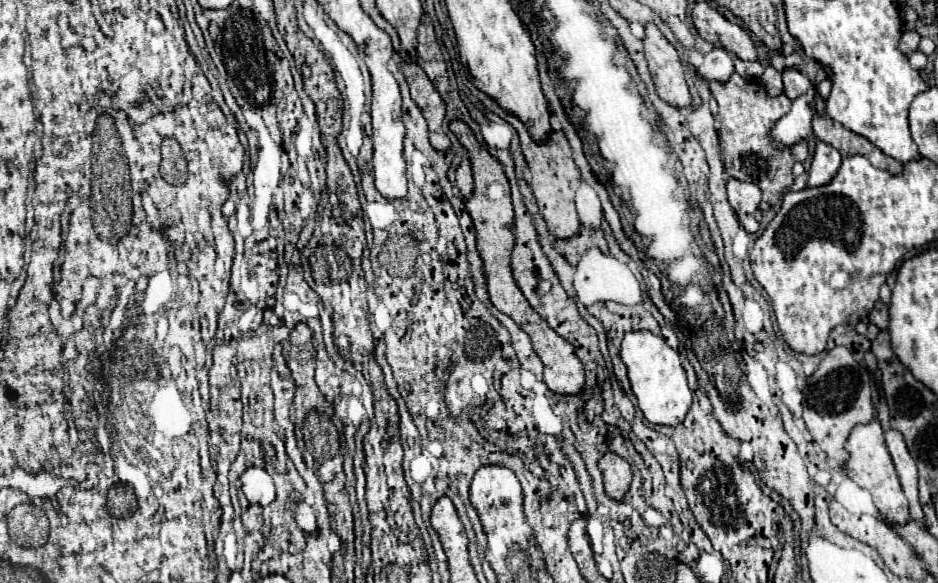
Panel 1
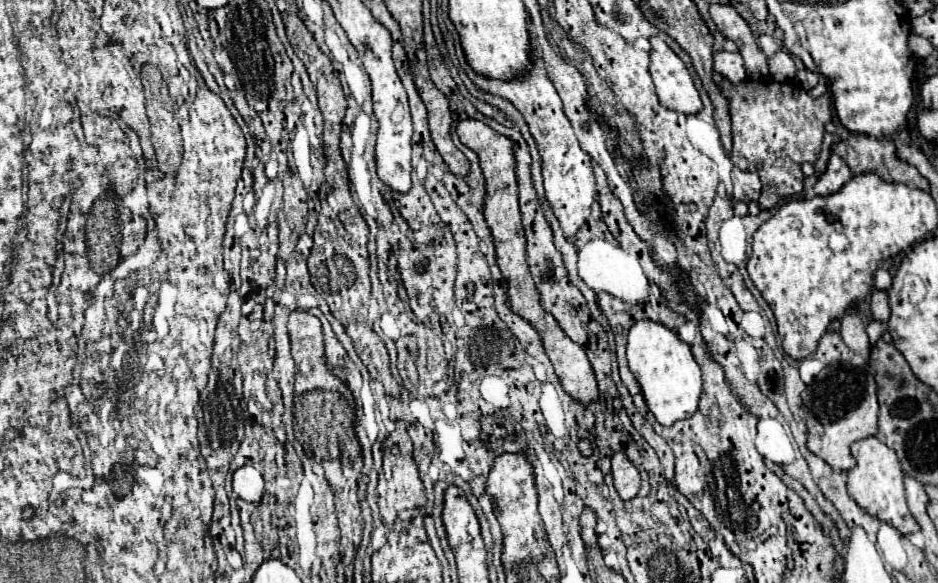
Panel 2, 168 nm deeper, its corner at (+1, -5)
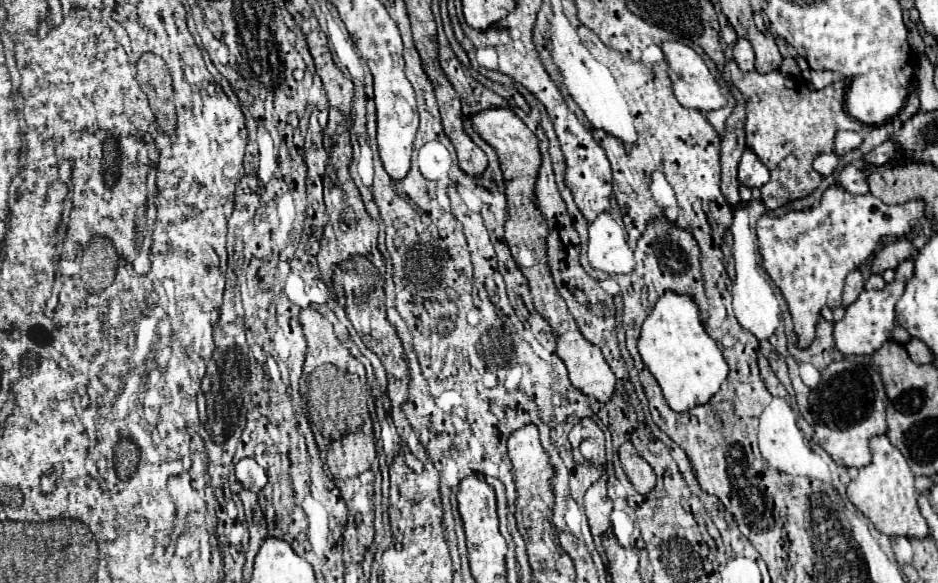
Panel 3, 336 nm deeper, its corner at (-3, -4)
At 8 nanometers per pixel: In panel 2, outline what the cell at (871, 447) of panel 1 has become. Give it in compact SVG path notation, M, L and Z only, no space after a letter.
M875 436L863 438L851 444L851 454L857 460L857 466L847 472L847 490L859 506L863 506L871 516L891 524L901 534L917 532L919 524L911 518L911 512L903 494L903 470L891 448L879 442Z

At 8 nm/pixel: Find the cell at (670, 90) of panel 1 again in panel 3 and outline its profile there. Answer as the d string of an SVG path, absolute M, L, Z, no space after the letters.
M665 41L661 45L661 49L663 49L663 53L667 57L667 63L669 63L669 77L673 81L673 93L683 107L699 109L703 113L725 107L727 99L725 99L719 83L715 81L713 73L709 71L709 67L705 65L705 61L699 53L695 53L689 45L679 43L679 41Z

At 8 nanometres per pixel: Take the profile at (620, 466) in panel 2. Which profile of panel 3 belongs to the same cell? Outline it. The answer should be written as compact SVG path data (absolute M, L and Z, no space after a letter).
M623 443L621 449L619 449L619 459L621 459L621 465L625 469L625 475L629 477L629 481L635 485L635 489L639 493L649 493L655 483L657 483L657 477L651 469L651 465L637 453L637 449L633 447L633 443Z

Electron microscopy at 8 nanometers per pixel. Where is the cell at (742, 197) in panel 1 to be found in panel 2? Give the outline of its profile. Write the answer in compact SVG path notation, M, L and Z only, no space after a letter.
M733 170L731 172L733 180L733 200L735 202L757 202L761 196L761 182L757 174L743 172L743 170Z

